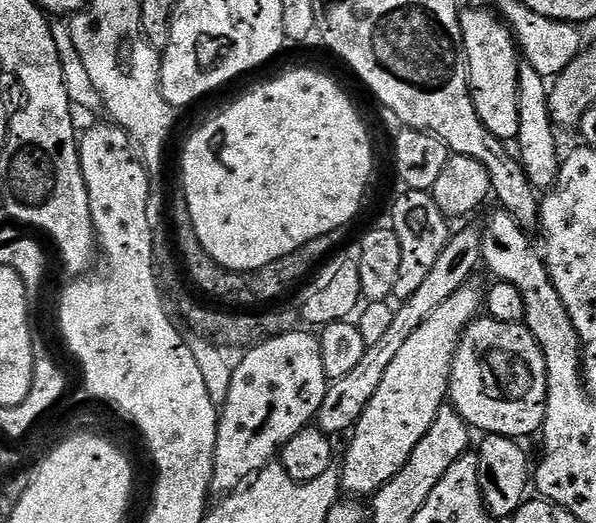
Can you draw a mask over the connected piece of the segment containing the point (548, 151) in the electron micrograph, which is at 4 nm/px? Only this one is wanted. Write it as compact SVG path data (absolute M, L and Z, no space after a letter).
M526 64L519 68L519 95L517 96L517 120L519 121L519 145L518 161L523 164L523 171L536 191L547 192L559 179L561 165L561 153L559 154L559 142L555 139L556 127L551 120L549 108L549 82L542 78L537 68Z

